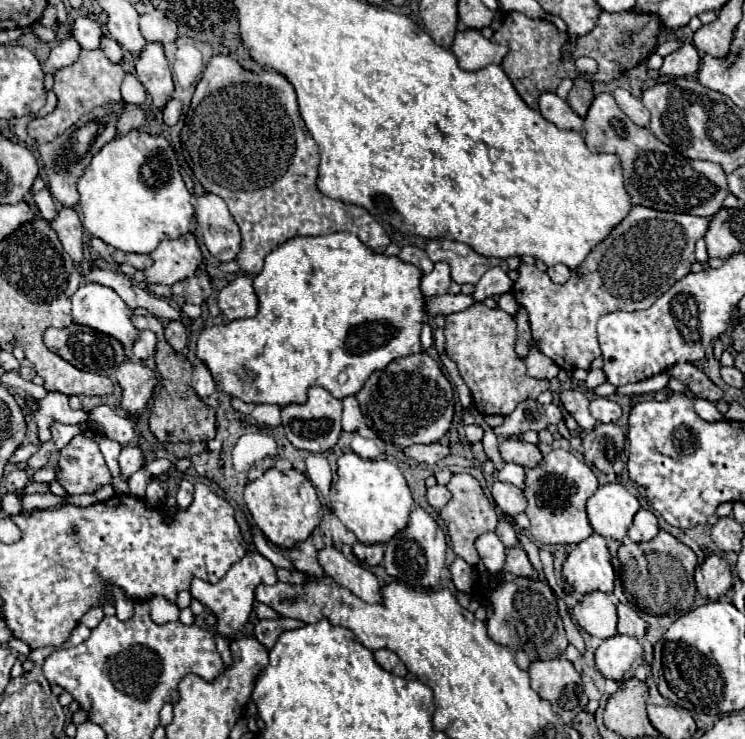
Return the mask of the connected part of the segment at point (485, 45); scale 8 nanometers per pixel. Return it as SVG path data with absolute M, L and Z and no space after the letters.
M471 28L457 32L451 50L463 70L479 70L489 64L501 64L501 60L509 52L505 44L495 44L487 40L479 30Z

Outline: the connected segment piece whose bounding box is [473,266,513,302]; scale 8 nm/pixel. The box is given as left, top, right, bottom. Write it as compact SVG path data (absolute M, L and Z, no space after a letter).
M495 266L495 268L489 268L489 270L481 276L473 298L475 298L477 302L483 302L487 296L499 296L499 294L509 292L511 286L513 286L511 278L509 278L499 266Z

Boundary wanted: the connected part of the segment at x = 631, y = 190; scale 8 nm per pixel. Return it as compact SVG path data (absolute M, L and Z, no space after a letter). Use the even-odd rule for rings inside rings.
M613 94L595 96L585 116L585 144L595 154L619 156L625 190L631 196L633 206L711 218L723 206L723 200L729 194L725 172L719 164L689 160L671 146L663 144L647 128L633 124L619 110Z

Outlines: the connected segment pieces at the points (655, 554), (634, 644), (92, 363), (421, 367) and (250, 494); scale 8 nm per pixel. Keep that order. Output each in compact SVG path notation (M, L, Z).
M661 530L649 542L629 542L625 540L619 546L619 562L623 570L623 588L633 598L635 606L647 614L669 614L683 616L689 612L695 598L693 570L697 566L697 556L691 548L681 544L677 538Z
M611 636L595 650L597 670L611 680L623 682L635 676L635 668L643 662L643 646L631 636Z
M71 324L67 328L47 328L43 338L45 338L45 344L47 344L47 348L51 352L59 354L67 362L71 362L75 368L87 370L87 372L105 372L105 370L109 370L113 366L119 366L127 358L125 348L117 338L107 336L103 332L97 332L97 330L89 328L89 326Z
M425 352L397 358L383 370L373 372L357 392L357 400L363 408L367 426L397 448L439 442L447 434L453 418L453 386L439 364Z
M269 468L261 478L247 482L245 504L265 538L279 548L291 548L295 542L307 540L323 518L323 508L317 500L313 484L295 468L287 472Z

